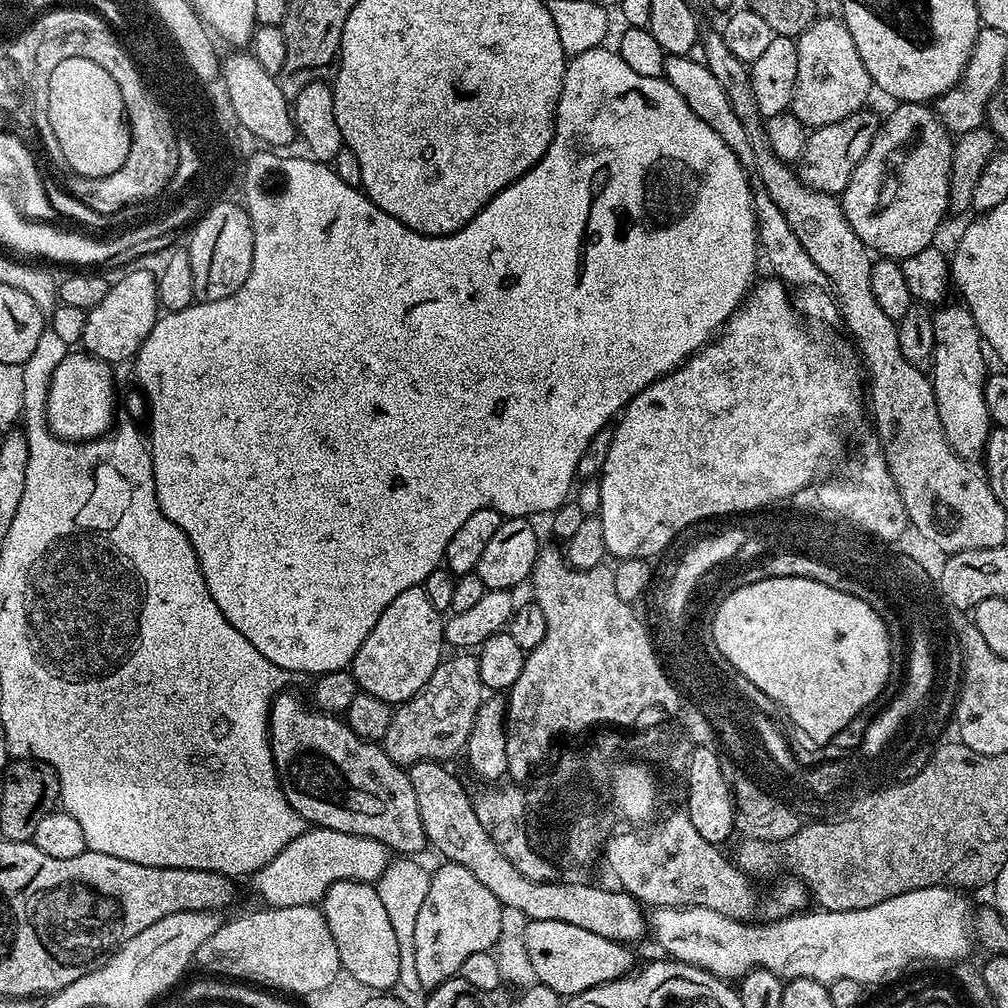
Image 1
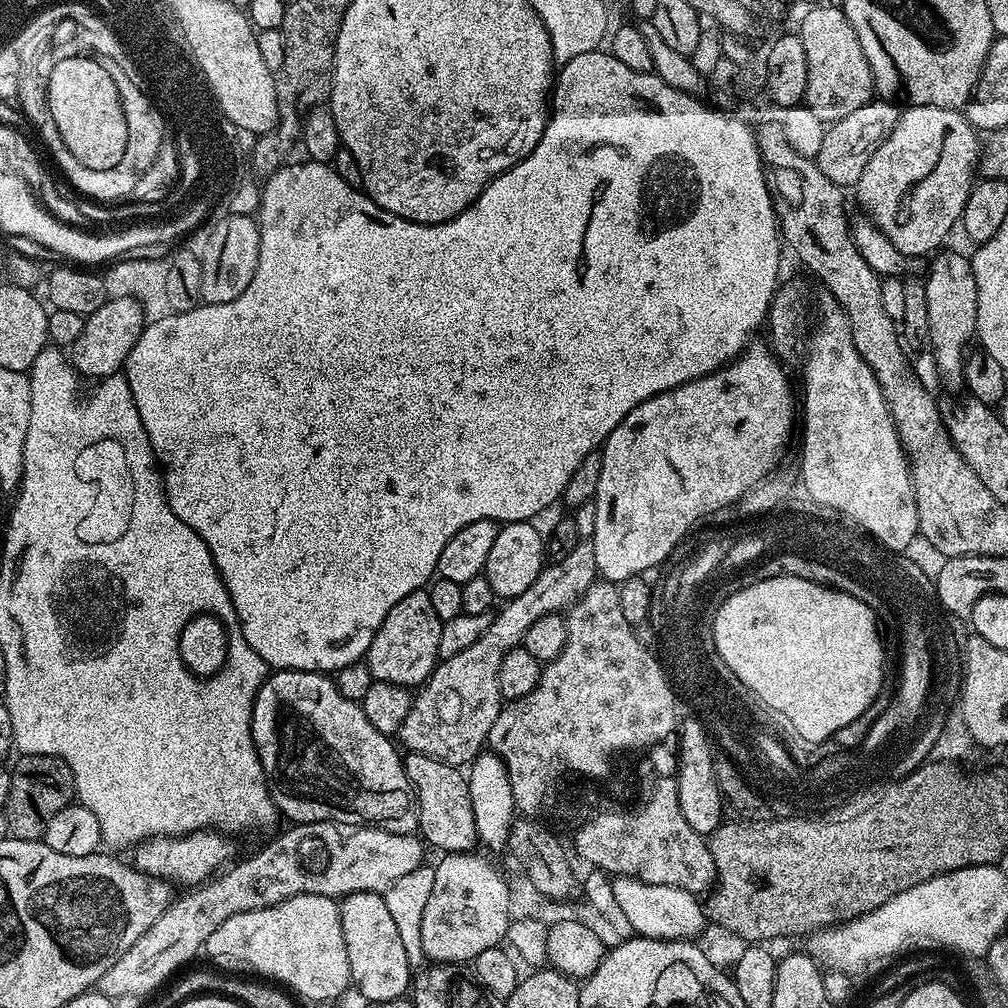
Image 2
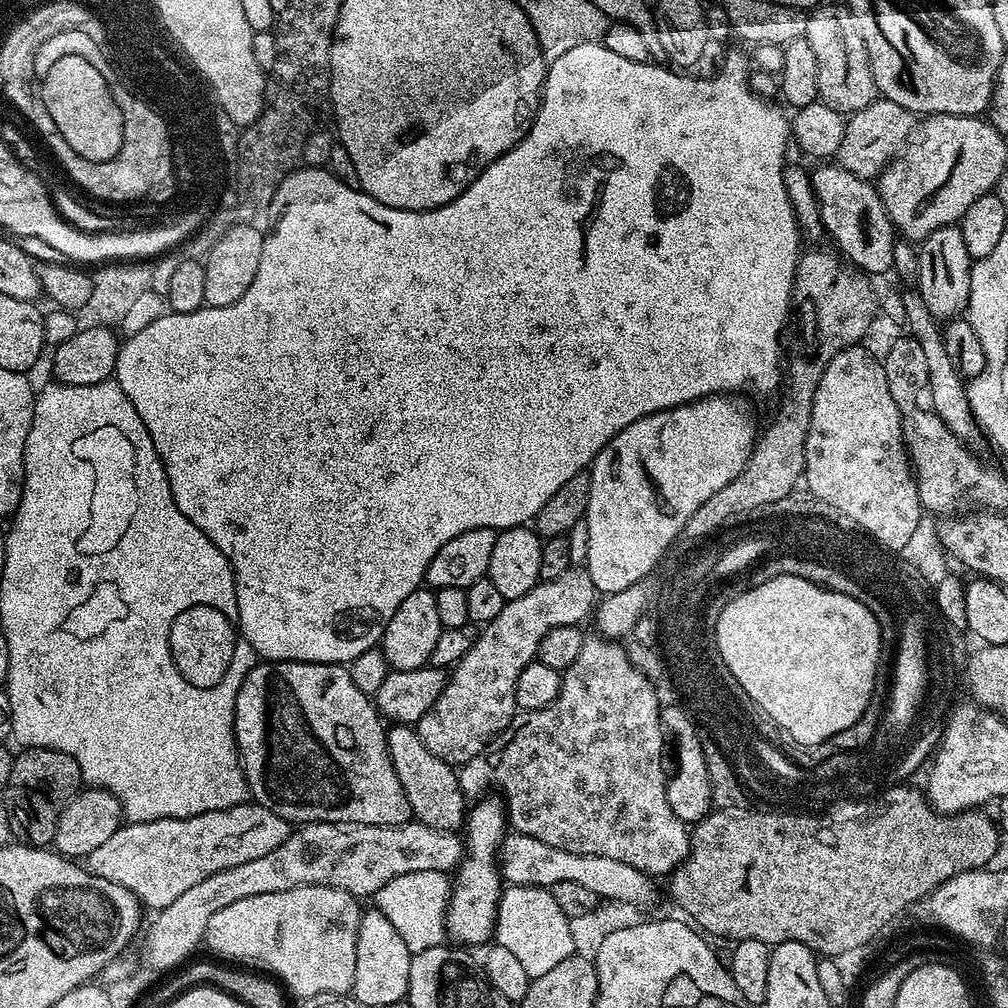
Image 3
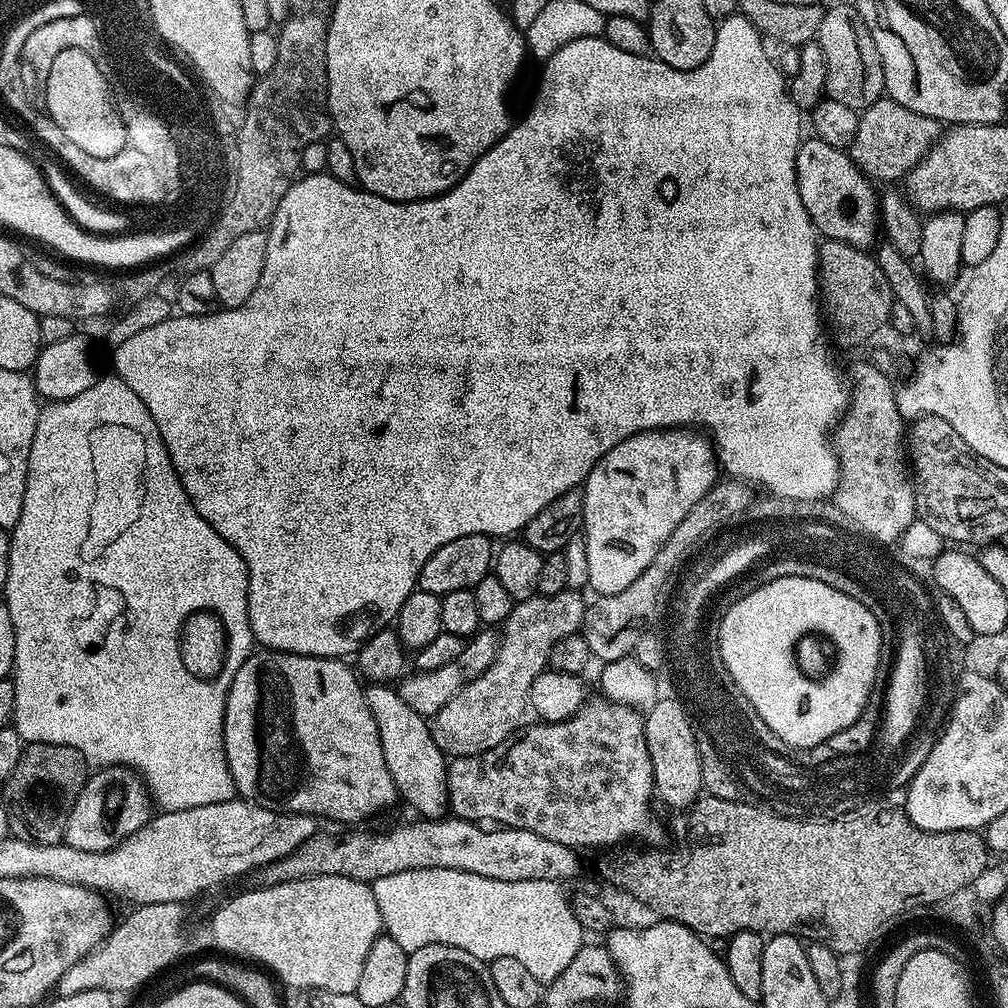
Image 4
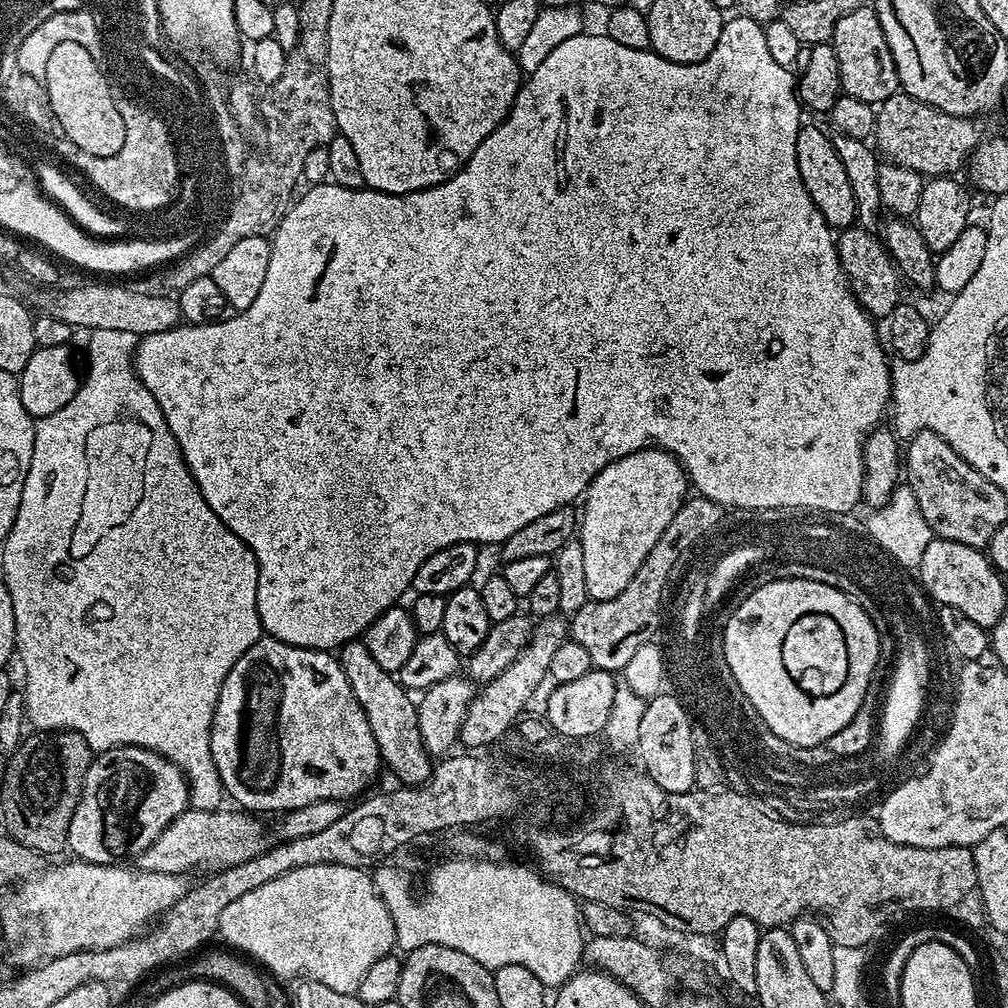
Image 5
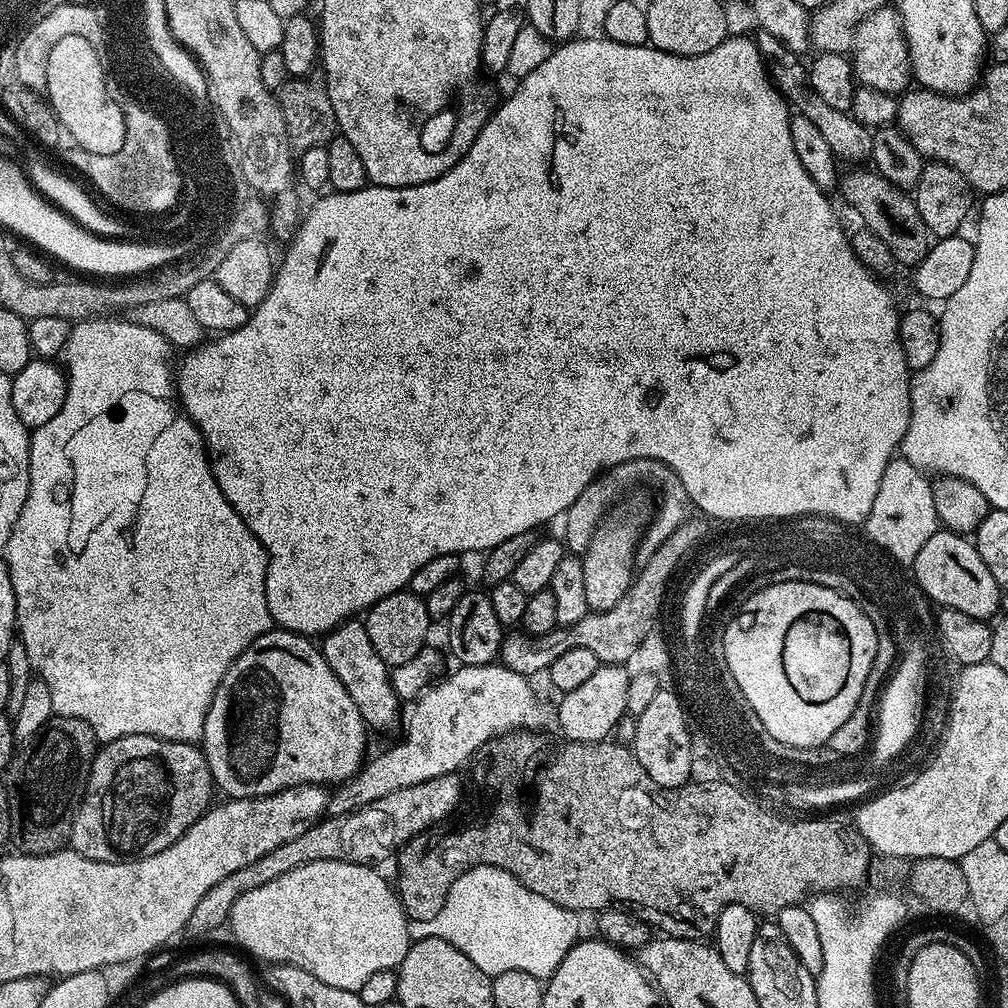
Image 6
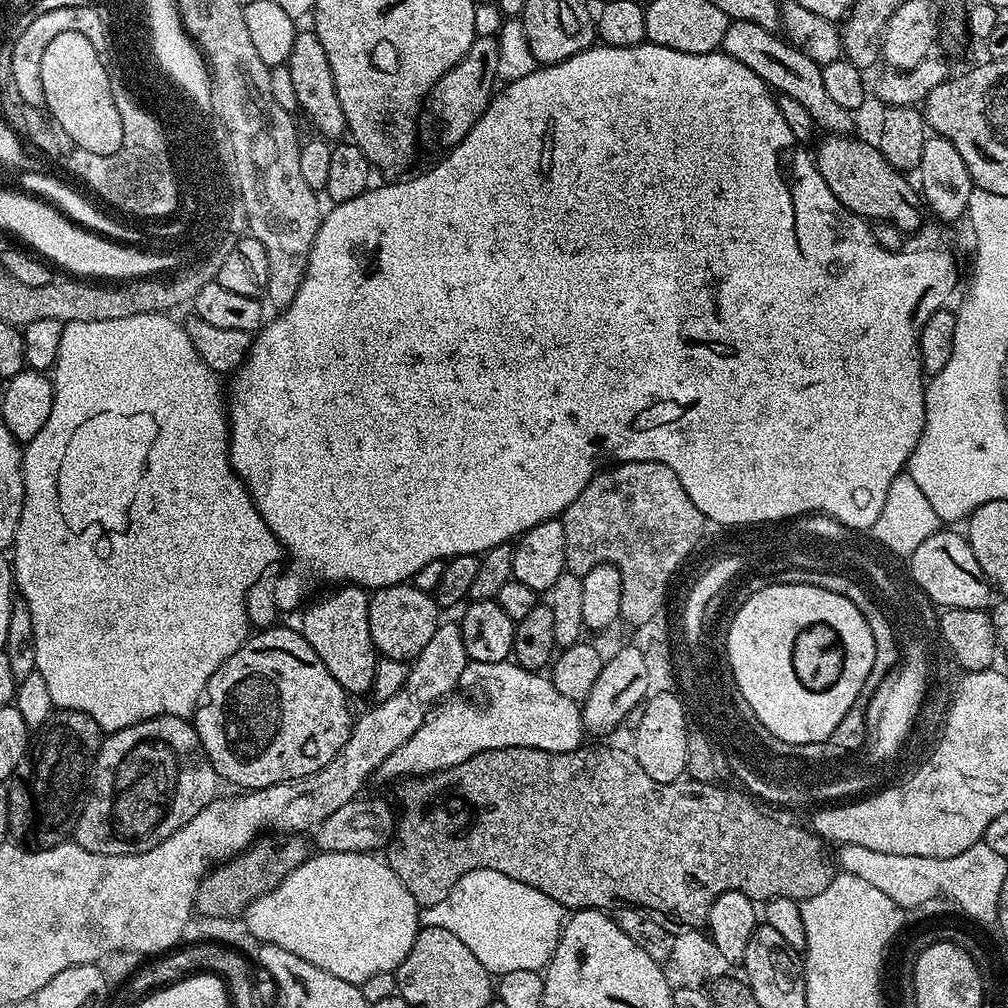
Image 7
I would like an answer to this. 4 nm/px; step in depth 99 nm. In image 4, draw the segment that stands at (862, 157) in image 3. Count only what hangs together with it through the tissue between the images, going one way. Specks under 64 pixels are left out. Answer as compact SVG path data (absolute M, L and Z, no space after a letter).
M887 98L875 100L869 108L859 113L859 117L858 130L854 134L850 155L857 168L873 182L903 181L908 171L922 157L928 155L933 144L942 135L941 125L937 121L930 119L929 116L914 114L914 110L906 110L906 106Z

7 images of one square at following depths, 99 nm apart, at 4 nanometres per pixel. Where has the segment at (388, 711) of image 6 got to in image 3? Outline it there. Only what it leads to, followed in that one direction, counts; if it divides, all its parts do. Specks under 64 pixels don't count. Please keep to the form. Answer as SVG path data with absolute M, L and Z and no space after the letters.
M392 724L387 733L388 753L394 762L398 782L402 782L402 790L406 790L413 817L419 823L439 832L456 832L459 824L461 827L466 820L466 797L460 785L457 769L442 762L438 754L430 754L430 750L426 750L426 742L422 742L415 727Z

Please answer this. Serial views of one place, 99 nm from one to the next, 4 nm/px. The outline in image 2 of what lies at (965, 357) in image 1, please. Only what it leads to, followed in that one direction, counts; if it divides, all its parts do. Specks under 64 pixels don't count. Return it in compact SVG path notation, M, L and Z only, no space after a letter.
M940 250L931 257L926 268L923 282L926 292L927 321L929 328L926 339L936 347L936 368L940 376L952 388L960 388L964 379L964 357L968 343L973 343L976 336L976 315L978 314L978 286L974 282L972 261L967 255L960 252L944 252Z

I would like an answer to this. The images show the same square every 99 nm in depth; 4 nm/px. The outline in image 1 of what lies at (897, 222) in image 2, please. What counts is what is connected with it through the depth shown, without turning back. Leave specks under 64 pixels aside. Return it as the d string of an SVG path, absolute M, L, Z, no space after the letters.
M900 102L895 105L896 109L889 114L888 120L883 121L880 133L874 138L874 142L870 146L870 150L866 150L866 158L862 158L862 162L858 162L858 166L854 170L854 174L850 178L850 182L845 186L842 195L839 197L840 205L844 211L846 222L850 224L850 230L854 230L854 234L858 234L858 238L862 238L862 242L877 257L887 258L894 261L905 260L914 254L918 254L922 250L933 247L936 231L940 228L940 223L944 220L944 215L950 212L950 197L952 194L952 145L953 137L950 135L948 127L941 122L939 116L927 103L910 104Z

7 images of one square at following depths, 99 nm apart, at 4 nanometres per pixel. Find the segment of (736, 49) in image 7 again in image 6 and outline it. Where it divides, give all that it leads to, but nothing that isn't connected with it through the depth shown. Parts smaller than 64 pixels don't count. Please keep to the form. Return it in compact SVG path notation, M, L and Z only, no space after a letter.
M761 30L755 33L754 39L758 50L764 56L772 83L780 89L789 105L799 115L810 118L810 122L814 122L814 126L818 126L818 130L826 138L830 150L836 155L837 161L849 160L847 163L852 166L867 161L872 155L873 129L868 128L862 122L858 122L851 112L834 110L834 106L829 106L821 96L814 94L808 81L805 61L789 50L782 41Z

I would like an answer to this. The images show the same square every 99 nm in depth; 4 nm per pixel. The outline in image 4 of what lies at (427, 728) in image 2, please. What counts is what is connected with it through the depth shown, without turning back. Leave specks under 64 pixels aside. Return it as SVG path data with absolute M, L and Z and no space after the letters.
M565 590L553 596L533 594L513 607L510 618L502 625L500 649L494 662L490 662L490 668L478 678L474 678L474 682L462 686L462 690L458 690L458 694L454 694L454 698L450 698L450 702L446 702L446 706L442 706L442 710L438 710L438 714L431 717L432 737L443 750L445 757L478 758L521 727L525 719L524 711L527 713L530 708L530 686L534 686L534 678L538 678L538 674L542 674L548 668L550 650L554 650L554 642L567 636L575 636L581 631L586 600L580 596L583 595L576 590Z

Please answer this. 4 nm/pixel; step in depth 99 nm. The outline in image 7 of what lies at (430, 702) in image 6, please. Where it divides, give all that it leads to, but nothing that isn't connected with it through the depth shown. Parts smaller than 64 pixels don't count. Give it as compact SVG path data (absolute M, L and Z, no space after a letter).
M508 660L497 664L469 663L456 691L429 710L422 726L414 730L414 738L398 746L378 766L374 780L384 784L387 780L399 782L414 776L433 776L491 748L572 752L585 743L584 736L581 705L558 694L547 675L531 672Z

